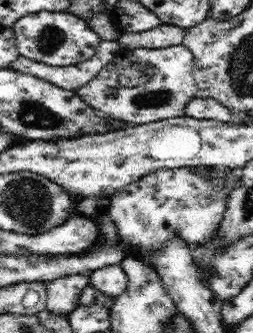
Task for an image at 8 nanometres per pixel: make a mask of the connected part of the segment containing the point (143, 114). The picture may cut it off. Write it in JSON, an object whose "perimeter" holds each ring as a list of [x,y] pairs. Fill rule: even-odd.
{"perimeter":[[[184,44],[167,46],[166,48],[140,47],[125,48],[115,58],[96,74],[92,81],[73,89],[84,102],[87,102],[99,114],[120,119],[128,124],[148,124],[148,122],[163,121],[167,118],[184,116],[184,106],[192,98],[198,96],[199,90],[192,74],[193,52]],[[139,60],[147,62],[154,70],[154,78],[144,86],[122,86],[119,82],[122,63]]]}

